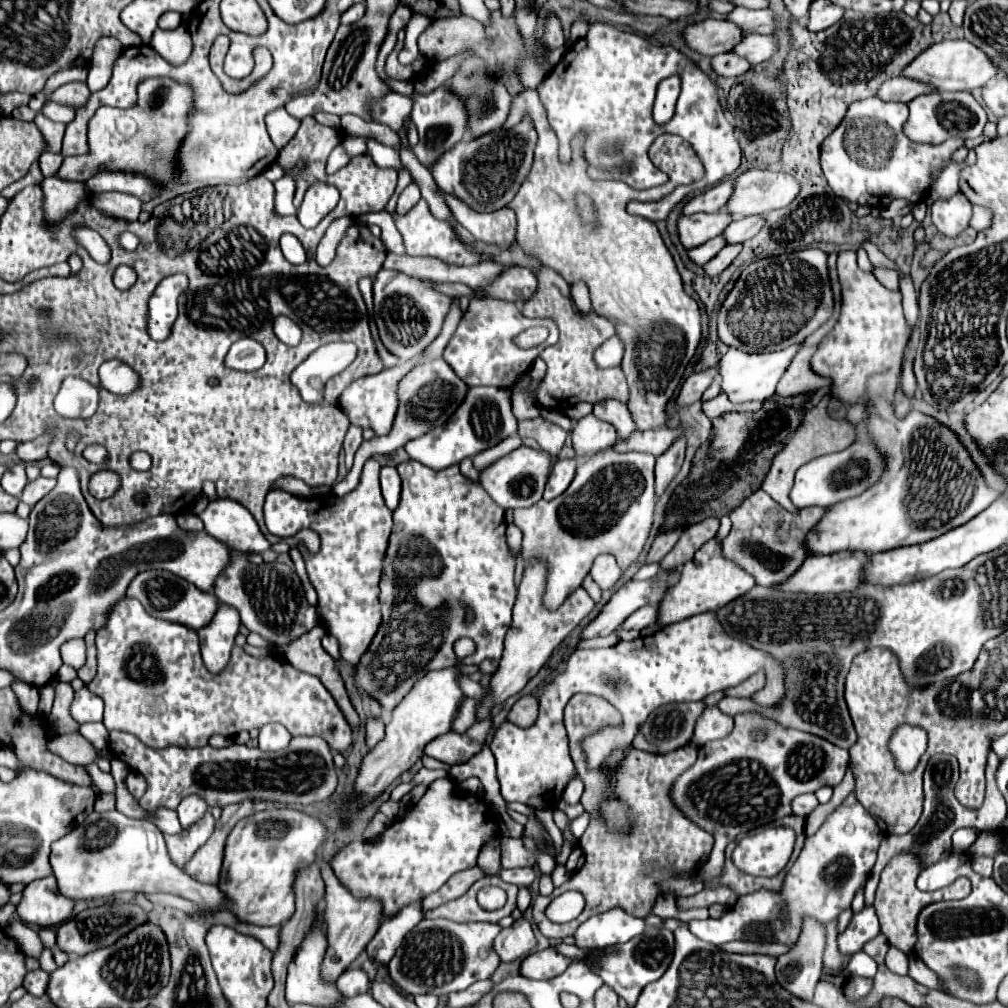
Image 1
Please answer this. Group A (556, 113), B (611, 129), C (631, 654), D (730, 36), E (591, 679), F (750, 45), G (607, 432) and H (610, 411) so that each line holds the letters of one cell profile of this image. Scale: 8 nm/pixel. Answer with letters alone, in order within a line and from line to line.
A B
C E
D
F
G
H

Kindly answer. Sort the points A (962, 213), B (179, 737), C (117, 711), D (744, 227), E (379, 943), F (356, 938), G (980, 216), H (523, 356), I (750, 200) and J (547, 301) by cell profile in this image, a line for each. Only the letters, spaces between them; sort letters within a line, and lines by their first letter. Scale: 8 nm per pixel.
A
B C
D
E
F
G
H
I
J

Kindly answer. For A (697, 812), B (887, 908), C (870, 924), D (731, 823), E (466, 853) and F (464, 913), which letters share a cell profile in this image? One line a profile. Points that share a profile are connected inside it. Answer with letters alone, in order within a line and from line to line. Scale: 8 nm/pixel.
A D
B
C
E
F

